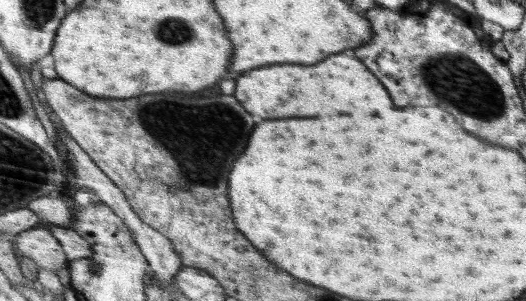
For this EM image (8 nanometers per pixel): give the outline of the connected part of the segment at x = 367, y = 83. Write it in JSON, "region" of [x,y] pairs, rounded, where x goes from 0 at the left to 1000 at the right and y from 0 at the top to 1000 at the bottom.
{"region":[[[656,176],[633,183],[633,196],[618,196],[618,209],[599,209],[599,216],[519,216],[519,223],[496,223],[470,236],[458,249],[451,269],[447,322],[451,336],[473,369],[477,382],[489,382],[496,395],[546,395],[546,389],[606,389],[606,382],[644,382],[644,375],[721,375],[747,362],[743,322],[736,296],[717,269],[705,236],[679,203],[675,189],[663,189]]]}

